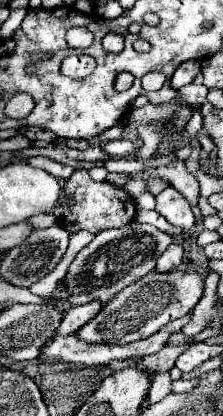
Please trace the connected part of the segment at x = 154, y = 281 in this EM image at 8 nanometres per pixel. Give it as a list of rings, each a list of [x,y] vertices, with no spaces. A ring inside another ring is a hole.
[[[150,270],[142,280],[136,280],[126,290],[120,290],[108,304],[102,306],[102,312],[84,324],[74,336],[88,344],[130,344],[136,340],[150,338],[170,320],[188,314],[204,294],[204,276],[194,270],[172,270],[158,272]]]

